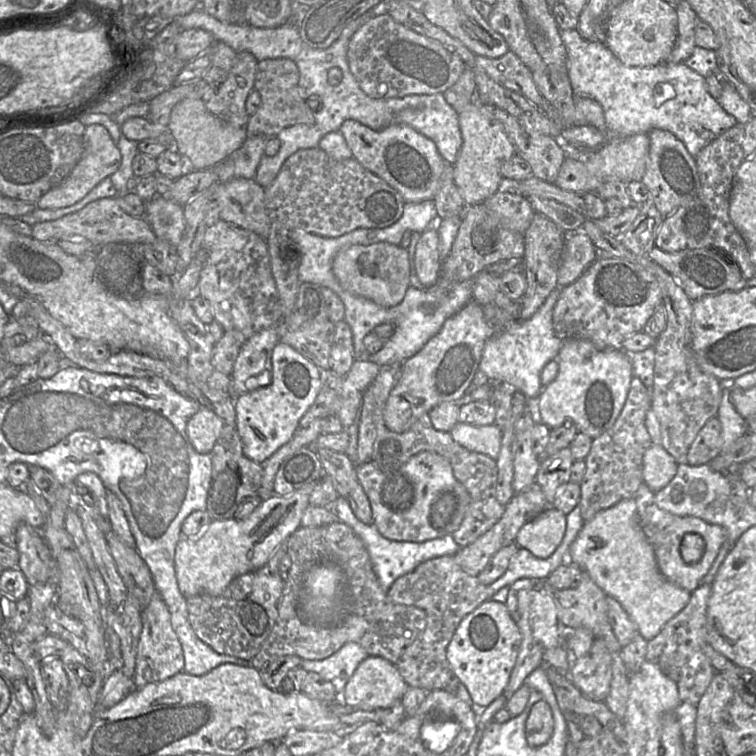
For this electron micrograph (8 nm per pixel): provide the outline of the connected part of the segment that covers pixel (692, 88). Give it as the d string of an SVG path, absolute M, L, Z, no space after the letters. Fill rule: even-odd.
M577 29L561 31L561 38L567 51L566 70L574 95L597 101L602 106L607 128L607 133L604 133L594 126L563 127L559 136L563 144L574 145L583 150L594 150L611 139L621 139L637 133L648 133L653 129L662 129L674 134L695 157L712 140L738 123L736 118L727 113L707 91L705 78L684 63L674 64L665 61L651 67L630 67L616 58L603 43L582 38ZM660 83L671 84L676 94L664 103L656 105L654 91Z

